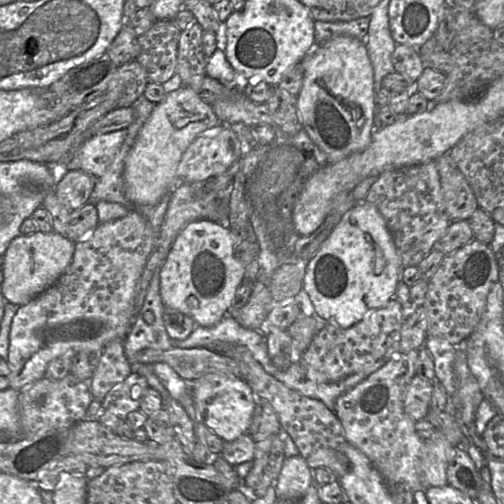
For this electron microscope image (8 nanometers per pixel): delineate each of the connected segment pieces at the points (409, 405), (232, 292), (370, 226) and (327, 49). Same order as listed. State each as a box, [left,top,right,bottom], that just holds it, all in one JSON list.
[[404,375,434,422],[160,219,245,326],[302,201,402,328],[297,36,376,164]]

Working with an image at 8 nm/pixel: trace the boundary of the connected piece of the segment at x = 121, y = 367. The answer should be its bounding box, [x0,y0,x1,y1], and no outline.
[89,339,132,402]

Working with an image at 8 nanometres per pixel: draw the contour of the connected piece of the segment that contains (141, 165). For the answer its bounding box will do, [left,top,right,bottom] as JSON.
[123,86,233,206]

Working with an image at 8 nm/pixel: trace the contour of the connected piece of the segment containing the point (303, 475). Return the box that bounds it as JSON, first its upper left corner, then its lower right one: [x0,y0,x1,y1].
[275,454,313,500]

